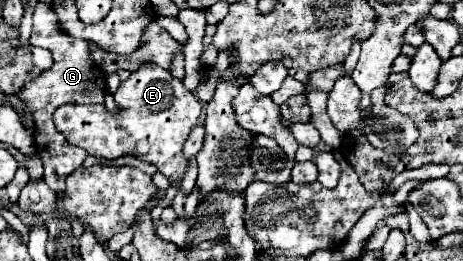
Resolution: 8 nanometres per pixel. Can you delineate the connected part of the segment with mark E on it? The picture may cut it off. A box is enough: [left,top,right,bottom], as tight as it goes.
[54,63,200,183]

